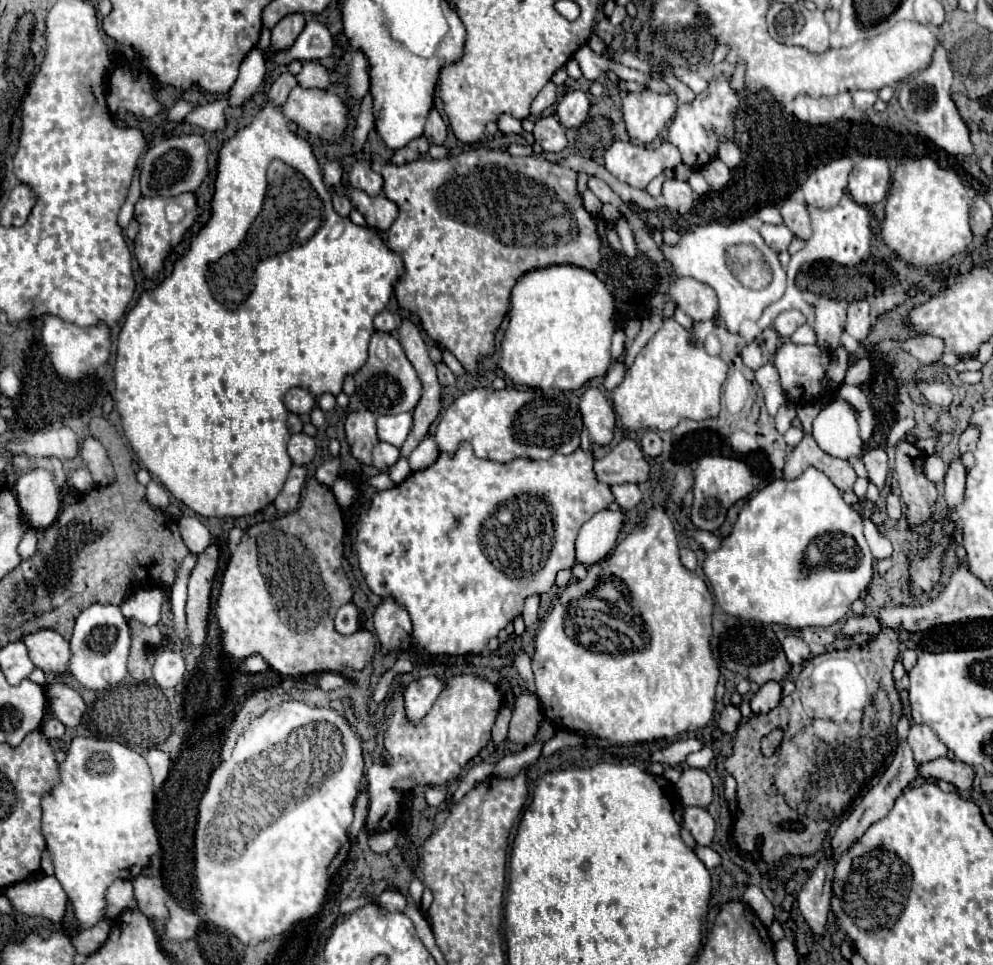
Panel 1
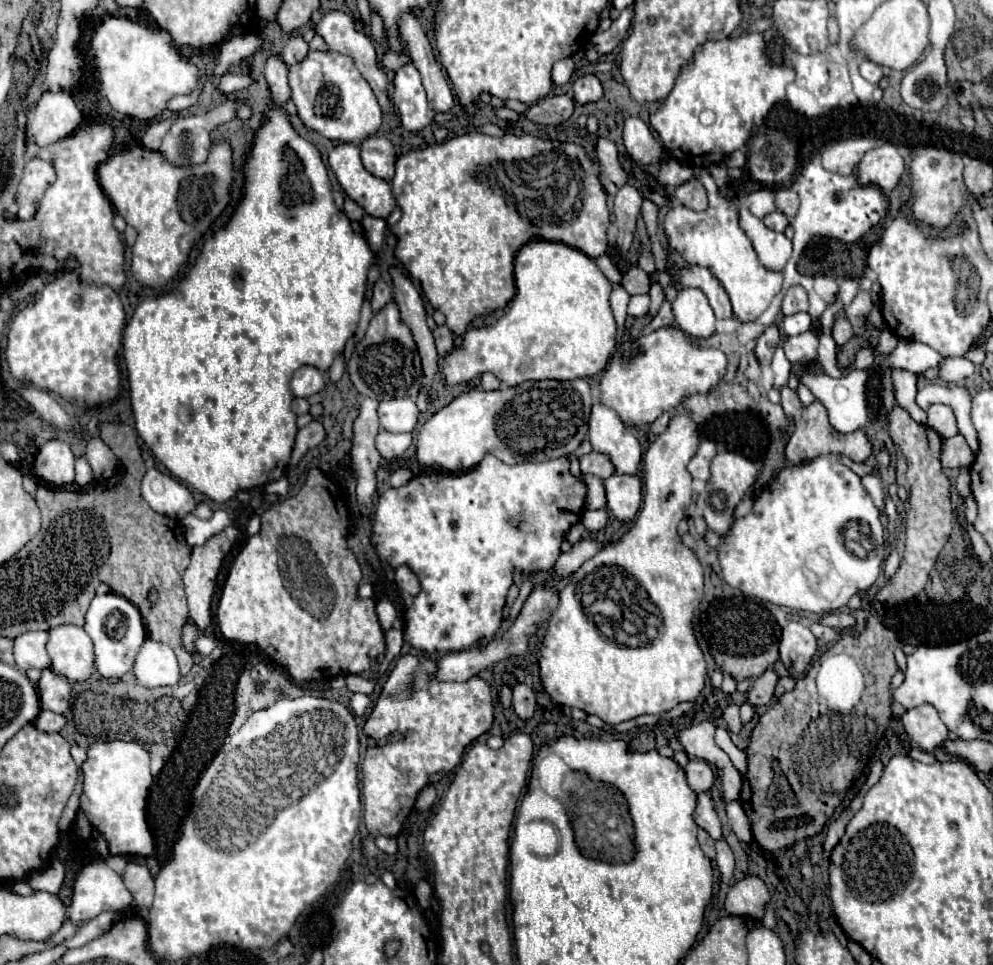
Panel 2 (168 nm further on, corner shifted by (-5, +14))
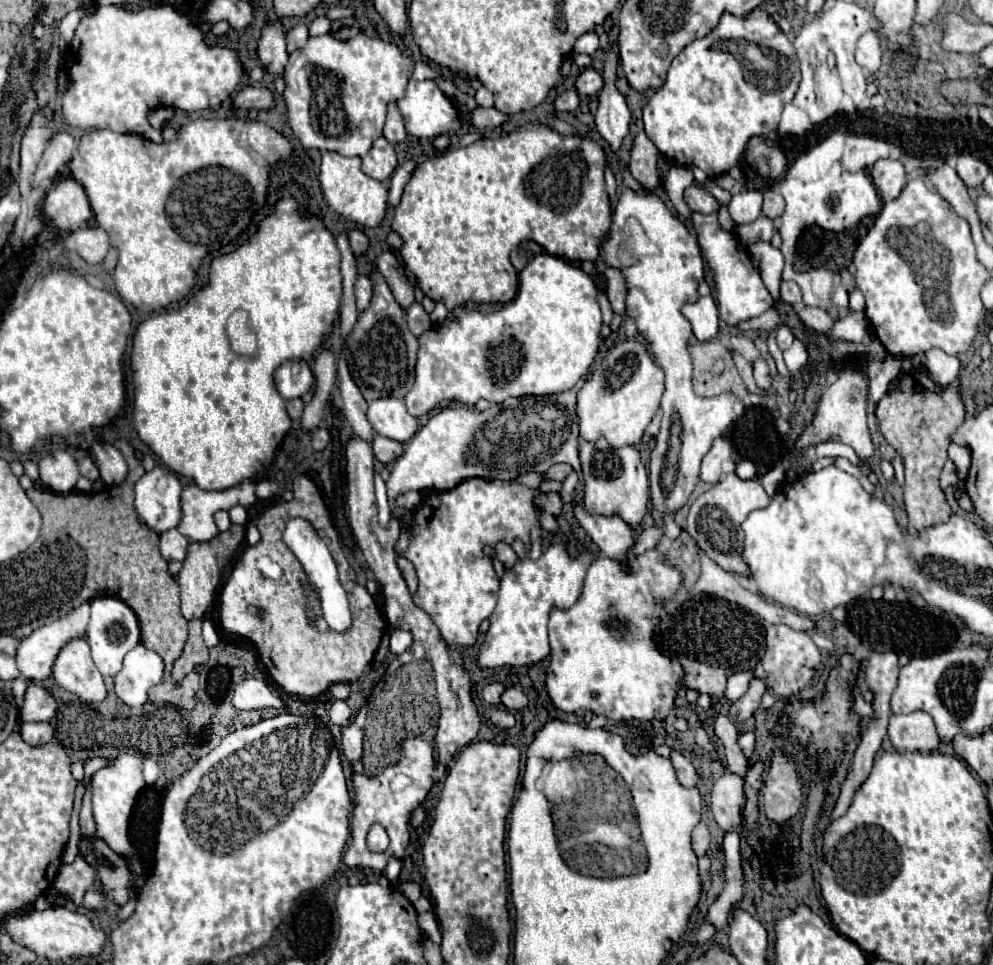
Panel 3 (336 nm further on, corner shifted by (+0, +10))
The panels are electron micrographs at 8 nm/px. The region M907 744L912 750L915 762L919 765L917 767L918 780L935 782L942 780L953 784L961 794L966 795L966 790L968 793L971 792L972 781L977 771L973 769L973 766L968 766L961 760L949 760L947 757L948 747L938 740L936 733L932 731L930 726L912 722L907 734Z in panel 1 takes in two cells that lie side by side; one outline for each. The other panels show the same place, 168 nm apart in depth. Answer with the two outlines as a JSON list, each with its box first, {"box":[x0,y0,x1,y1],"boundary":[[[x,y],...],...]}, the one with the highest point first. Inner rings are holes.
[{"box":[907,723,949,765],"boundary":[[[911,723],[907,734],[907,744],[909,744],[913,758],[918,765],[947,757],[949,753],[948,747],[938,740],[932,728],[924,724]]]},{"box":[917,757,977,795],"boundary":[[[948,757],[937,758],[932,762],[920,764],[917,767],[918,780],[922,781],[946,781],[953,784],[957,791],[966,795],[971,792],[973,779],[977,771],[973,766],[961,760],[949,760]]]}]

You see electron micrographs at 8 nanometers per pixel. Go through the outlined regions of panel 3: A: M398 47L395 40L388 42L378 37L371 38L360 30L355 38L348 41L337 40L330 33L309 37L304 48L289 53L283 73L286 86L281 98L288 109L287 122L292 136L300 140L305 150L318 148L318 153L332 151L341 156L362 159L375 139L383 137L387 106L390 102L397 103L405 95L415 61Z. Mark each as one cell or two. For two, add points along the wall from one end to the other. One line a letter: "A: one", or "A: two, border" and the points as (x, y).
A: one

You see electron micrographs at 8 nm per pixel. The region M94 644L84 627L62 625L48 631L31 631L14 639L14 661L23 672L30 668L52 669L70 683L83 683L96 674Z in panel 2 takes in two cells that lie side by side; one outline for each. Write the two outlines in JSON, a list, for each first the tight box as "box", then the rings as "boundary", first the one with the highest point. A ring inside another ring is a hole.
[{"box":[47,625,96,683],"boundary":[[[62,625],[48,630],[47,653],[52,662],[52,671],[64,676],[70,683],[83,683],[96,674],[94,644],[84,627]]]},{"box":[14,631,52,672],"boundary":[[[31,631],[14,639],[14,661],[23,672],[30,668],[50,669],[52,662],[47,653],[48,631]]]}]

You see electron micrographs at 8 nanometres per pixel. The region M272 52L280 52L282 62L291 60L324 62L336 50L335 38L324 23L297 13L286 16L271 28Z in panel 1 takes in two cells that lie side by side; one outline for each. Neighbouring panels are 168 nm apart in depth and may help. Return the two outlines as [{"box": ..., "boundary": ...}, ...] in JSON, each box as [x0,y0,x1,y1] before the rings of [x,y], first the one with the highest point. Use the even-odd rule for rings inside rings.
[{"box":[271,13,307,52],"boundary":[[[297,13],[286,16],[271,28],[272,52],[283,52],[294,45],[298,35],[302,32],[307,16]]]},{"box":[280,17,336,62],"boundary":[[[313,17],[306,18],[304,28],[294,45],[288,50],[280,52],[282,62],[291,60],[324,62],[326,56],[332,54],[332,48],[336,50],[335,38],[329,32],[324,23],[320,23]]]}]

